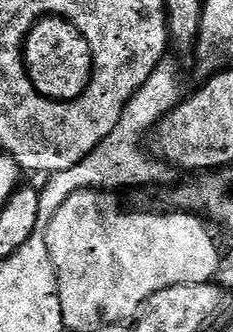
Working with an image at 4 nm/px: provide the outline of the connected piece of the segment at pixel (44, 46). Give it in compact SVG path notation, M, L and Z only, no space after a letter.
M48 16L40 18L35 23L34 28L27 34L27 41L23 43L21 51L21 62L27 65L26 81L33 84L33 88L41 96L51 98L55 102L71 102L79 98L87 90L87 85L91 82L91 49L81 36L81 32L66 18L56 18Z

